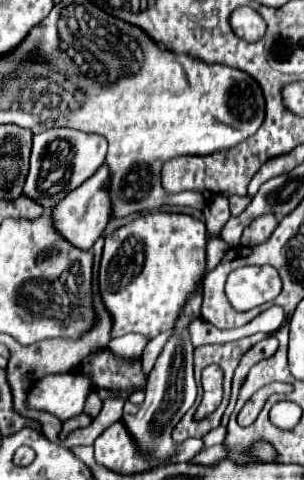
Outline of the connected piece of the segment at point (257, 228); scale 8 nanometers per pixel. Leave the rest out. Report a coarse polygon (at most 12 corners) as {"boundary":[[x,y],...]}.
{"boundary":[[275,214],[255,218],[241,244],[263,244],[279,220]]}

